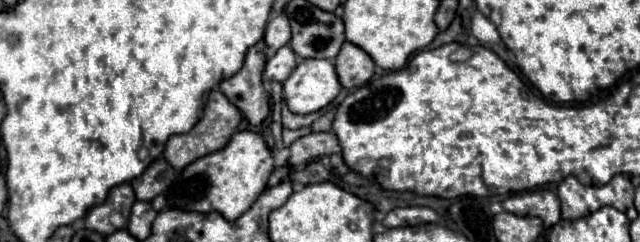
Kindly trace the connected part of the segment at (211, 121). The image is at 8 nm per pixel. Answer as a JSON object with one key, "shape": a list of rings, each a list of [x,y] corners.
{"shape":[[[214,88],[210,92],[210,98],[206,102],[206,108],[204,108],[204,116],[200,118],[200,122],[186,134],[178,134],[178,136],[170,136],[166,148],[164,148],[164,158],[172,164],[172,168],[176,172],[182,172],[182,168],[186,168],[186,164],[192,164],[194,160],[210,154],[210,152],[218,152],[222,150],[228,142],[230,142],[230,136],[236,132],[238,124],[242,120],[242,114],[238,108],[234,108],[226,96],[222,96],[222,92],[218,88]]]}

